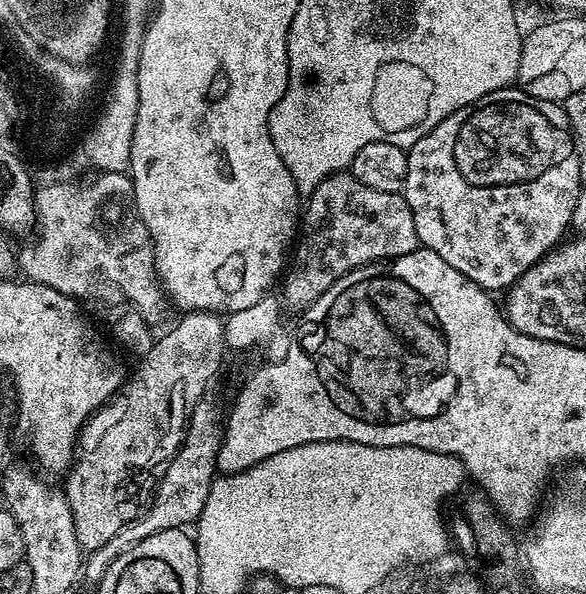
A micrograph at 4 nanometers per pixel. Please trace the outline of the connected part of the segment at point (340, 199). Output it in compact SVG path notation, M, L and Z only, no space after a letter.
M340 173L338 175L330 175L317 185L317 189L313 189L311 195L306 196L305 206L301 211L301 222L297 228L297 242L293 247L293 254L289 259L289 266L286 268L285 274L281 279L281 287L283 283L283 303L291 311L302 313L311 307L317 301L317 297L321 297L329 289L329 285L333 285L341 277L345 277L345 273L349 273L358 267L367 267L371 263L382 263L401 257L405 253L413 253L418 251L421 244L417 237L417 225L413 225L413 209L409 209L409 205L403 199L402 194L398 191L393 193L381 193L381 189L369 189L369 185L361 185L361 181L357 181L357 177L353 177L349 173Z

